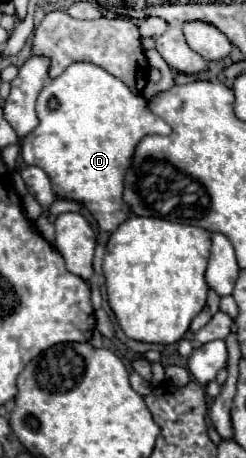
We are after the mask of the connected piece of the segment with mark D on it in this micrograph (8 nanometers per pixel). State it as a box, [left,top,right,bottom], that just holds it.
[20,63,170,233]

